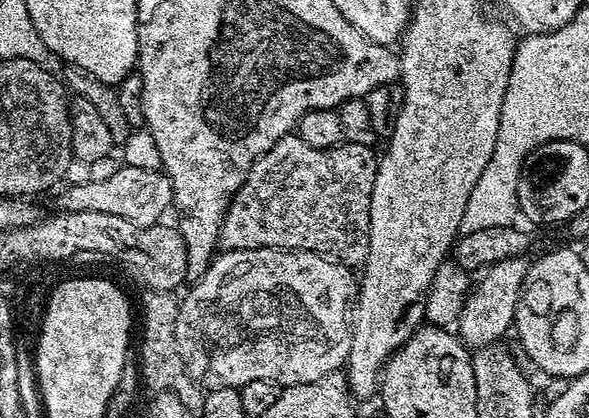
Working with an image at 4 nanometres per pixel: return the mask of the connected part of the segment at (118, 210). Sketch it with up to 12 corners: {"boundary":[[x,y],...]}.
{"boundary":[[119,166],[69,184],[63,212],[99,211],[157,224],[173,206],[165,172]]}

